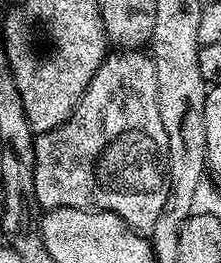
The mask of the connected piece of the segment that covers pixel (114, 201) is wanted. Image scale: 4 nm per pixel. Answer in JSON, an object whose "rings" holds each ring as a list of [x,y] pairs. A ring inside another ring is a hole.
{"rings":[[[142,49],[115,50],[102,60],[88,89],[80,97],[72,117],[51,131],[43,131],[35,143],[35,197],[39,208],[71,207],[85,211],[116,213],[134,231],[148,233],[164,209],[168,197],[168,137],[160,125],[156,101],[156,69]]]}

